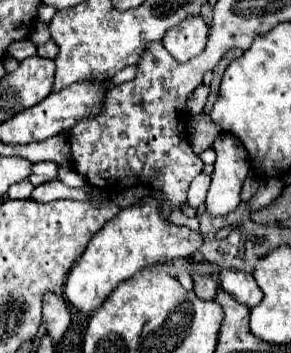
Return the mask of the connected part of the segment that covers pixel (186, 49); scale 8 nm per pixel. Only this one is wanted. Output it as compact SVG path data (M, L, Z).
M201 17L187 19L179 23L179 27L167 31L167 35L163 37L163 47L171 53L171 57L177 63L187 63L189 59L203 53L207 35L209 27Z

